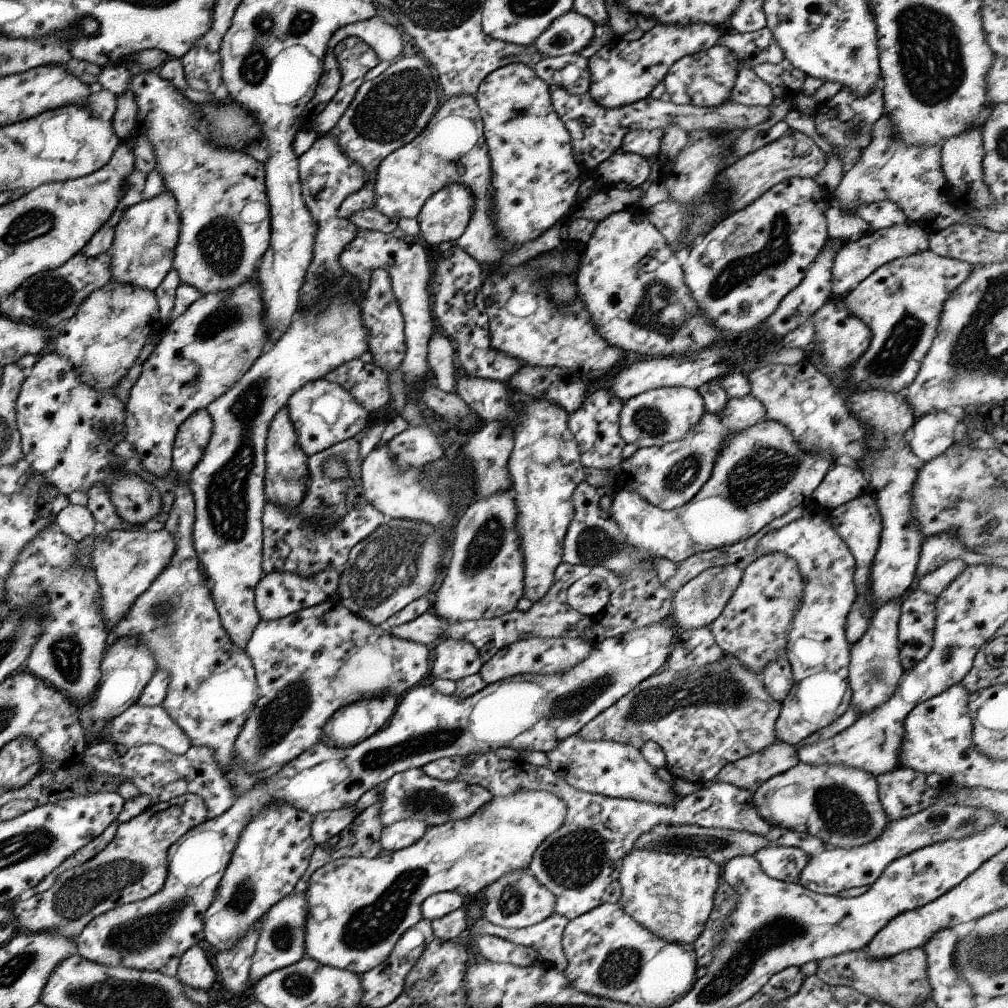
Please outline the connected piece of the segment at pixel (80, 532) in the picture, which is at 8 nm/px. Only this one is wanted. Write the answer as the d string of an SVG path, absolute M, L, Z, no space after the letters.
M70 503L57 513L53 526L74 541L89 537L97 528L87 507Z

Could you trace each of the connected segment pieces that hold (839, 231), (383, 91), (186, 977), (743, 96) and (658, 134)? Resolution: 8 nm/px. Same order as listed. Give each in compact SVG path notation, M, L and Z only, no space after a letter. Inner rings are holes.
M835 198L831 199L826 208L826 233L831 239L841 239L843 242L854 241L861 238L873 229L862 218L843 212L838 207Z
M401 55L378 76L362 81L348 107L327 133L336 140L340 151L360 165L364 172L363 186L341 201L336 212L338 217L348 219L354 212L372 208L373 183L379 163L419 135L437 110L436 91L439 85L431 77L430 69L421 56Z
M192 946L185 950L178 962L175 976L183 985L207 992L217 980L216 972L207 962L203 950Z
M739 66L733 88L730 92L730 100L745 106L766 106L775 100L772 90L763 82L752 69Z
M663 129L629 131L622 138L619 150L631 156L641 155L651 162L656 161L663 135Z

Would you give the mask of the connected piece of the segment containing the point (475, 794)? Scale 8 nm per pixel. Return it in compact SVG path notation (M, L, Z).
M410 768L394 774L383 783L379 822L382 828L403 819L423 821L427 828L464 819L489 802L492 794L479 785L465 785L461 781L442 781L429 778L420 769Z

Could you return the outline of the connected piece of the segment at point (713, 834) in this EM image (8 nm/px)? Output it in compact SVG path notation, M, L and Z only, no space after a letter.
M655 824L646 833L641 833L634 840L635 849L649 849L658 853L683 853L694 857L704 857L712 860L715 864L722 866L733 857L741 855L752 855L761 847L768 844L765 837L749 834L745 831L734 831L733 829L716 829L702 827L696 824Z

